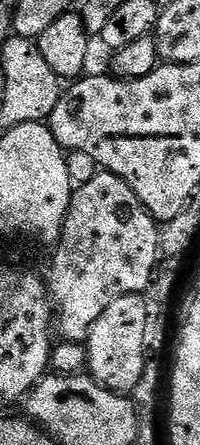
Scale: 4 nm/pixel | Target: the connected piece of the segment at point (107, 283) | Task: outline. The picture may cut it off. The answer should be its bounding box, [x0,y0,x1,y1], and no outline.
[48,170,159,344]

